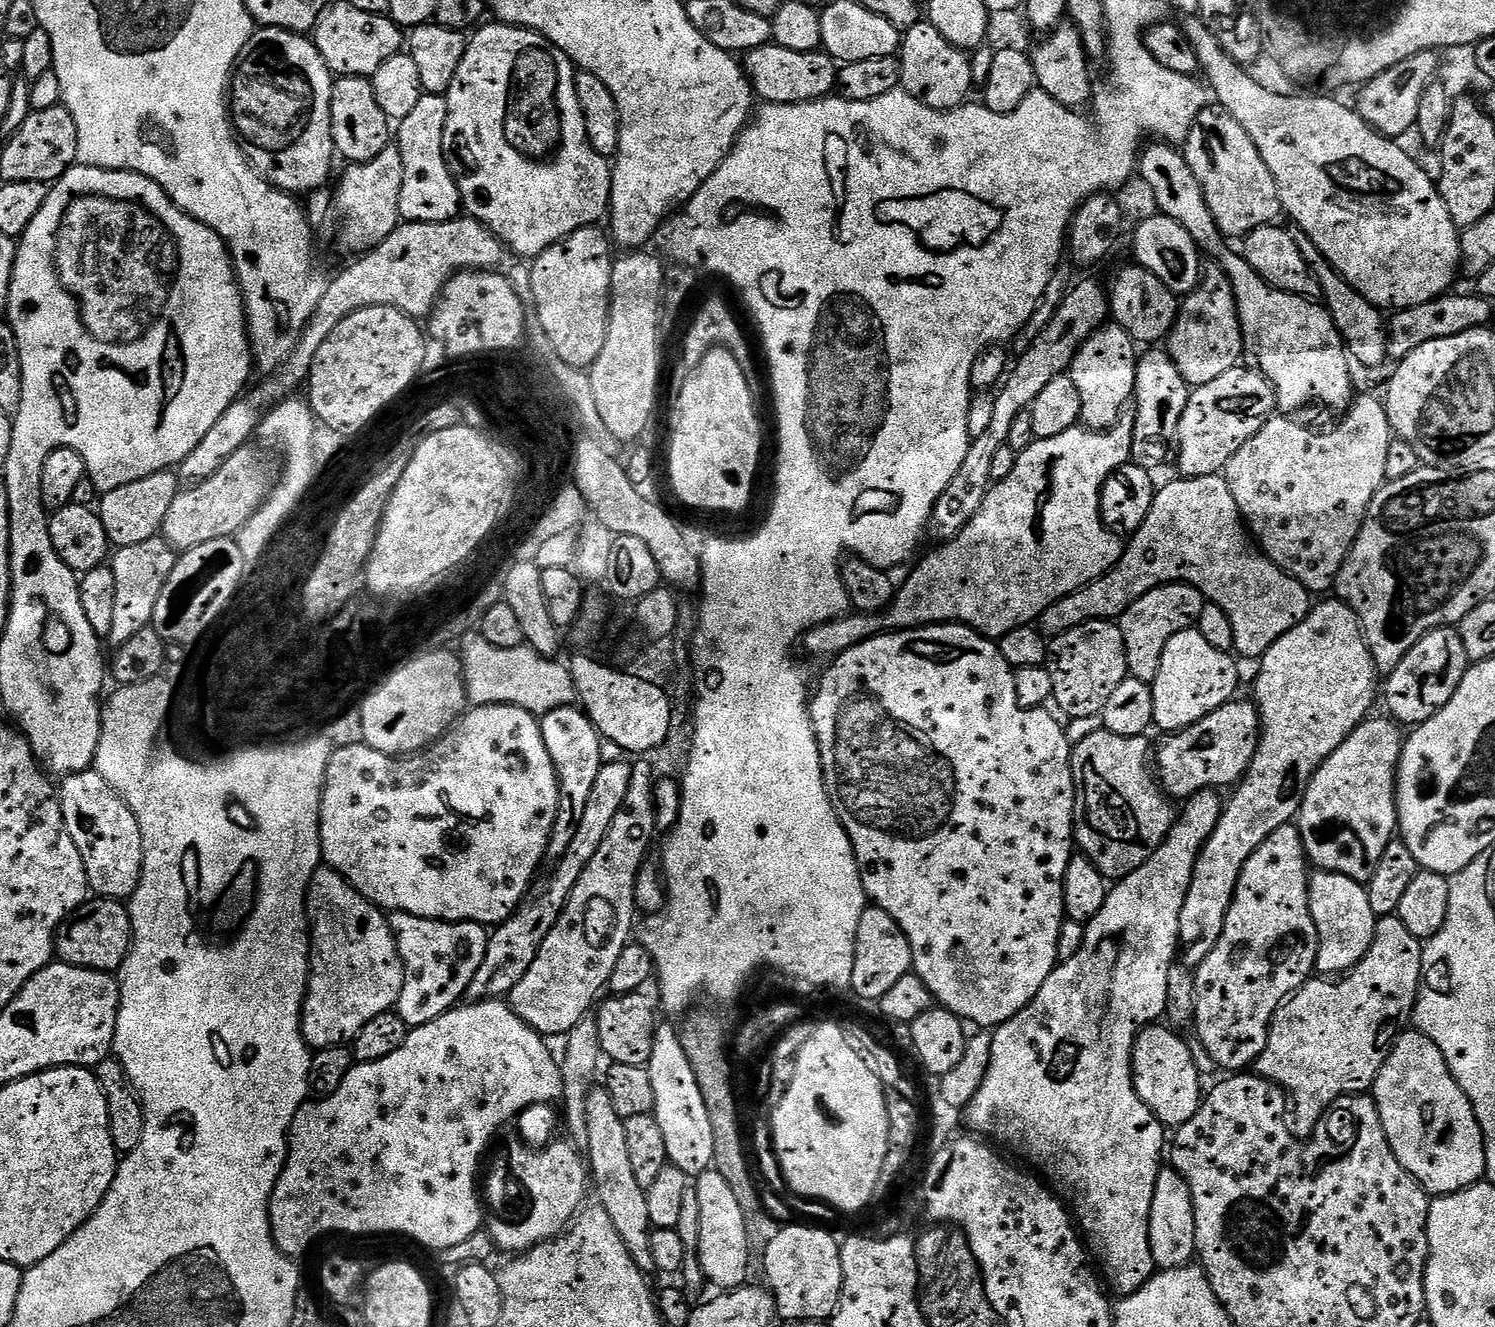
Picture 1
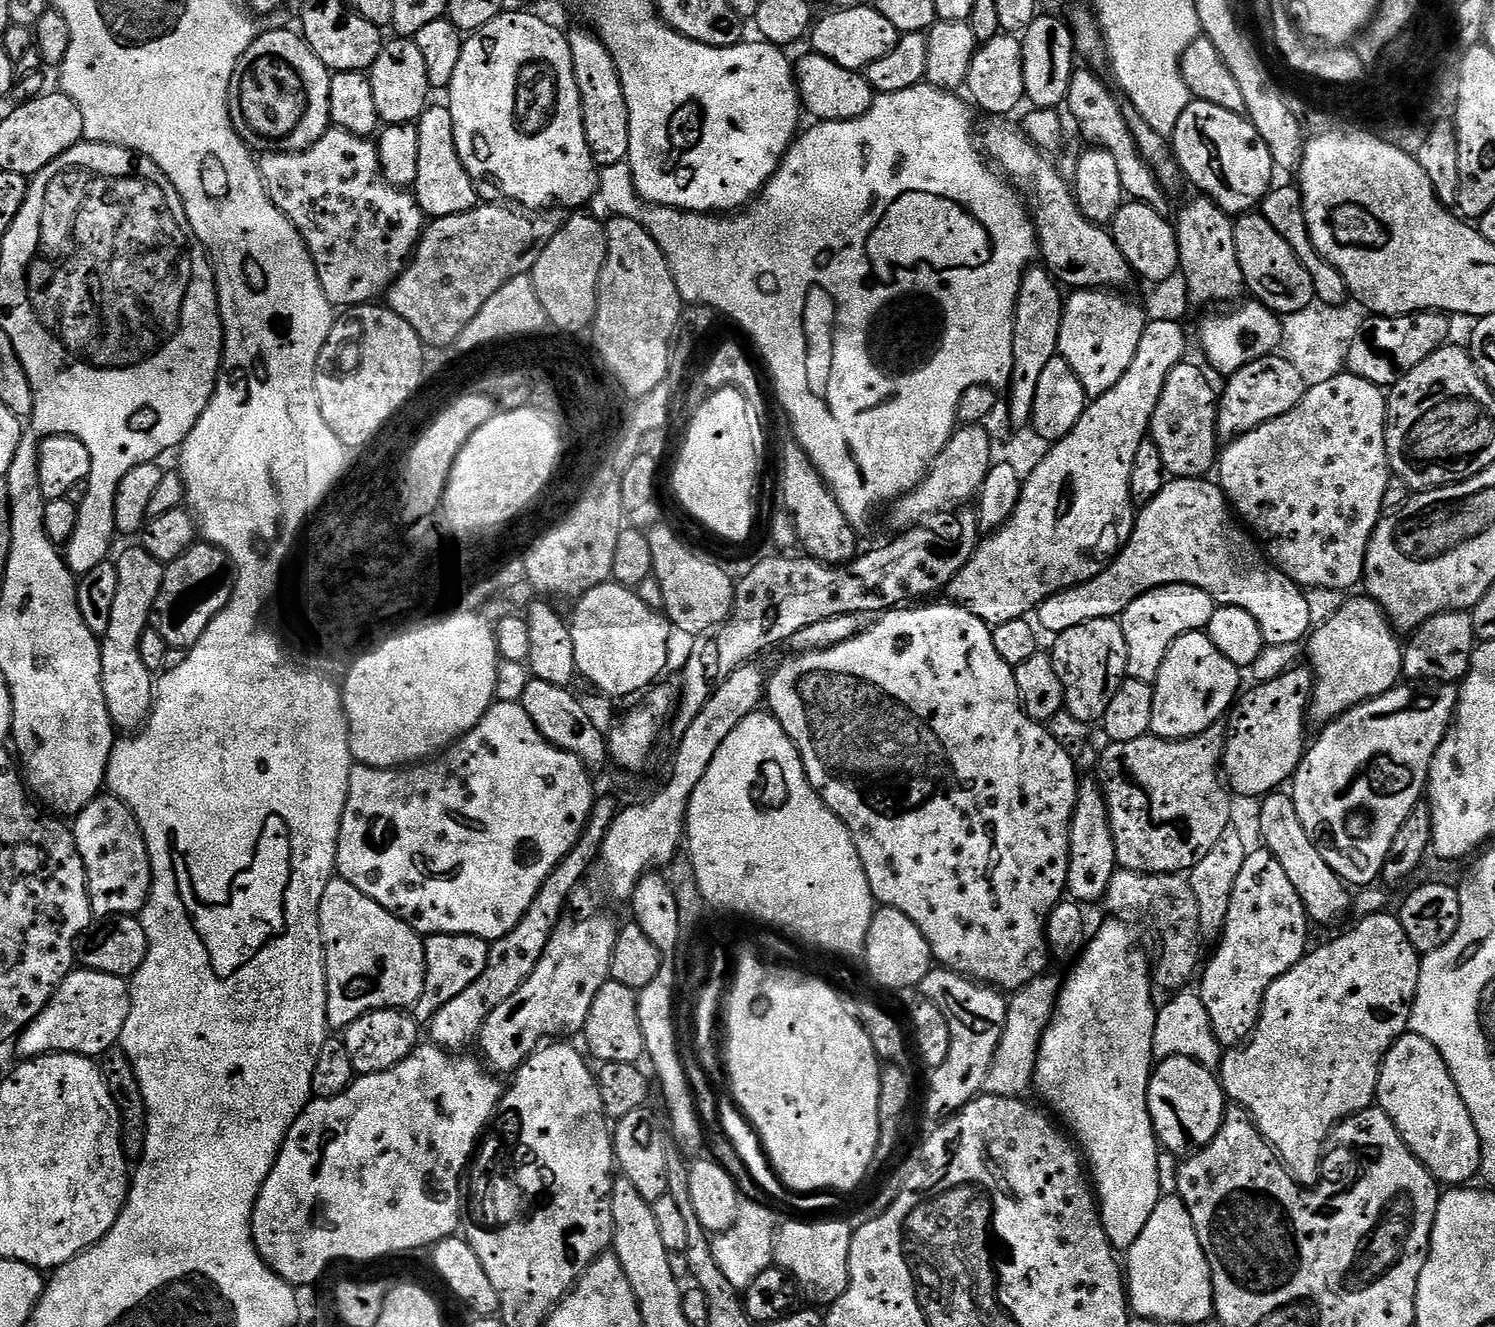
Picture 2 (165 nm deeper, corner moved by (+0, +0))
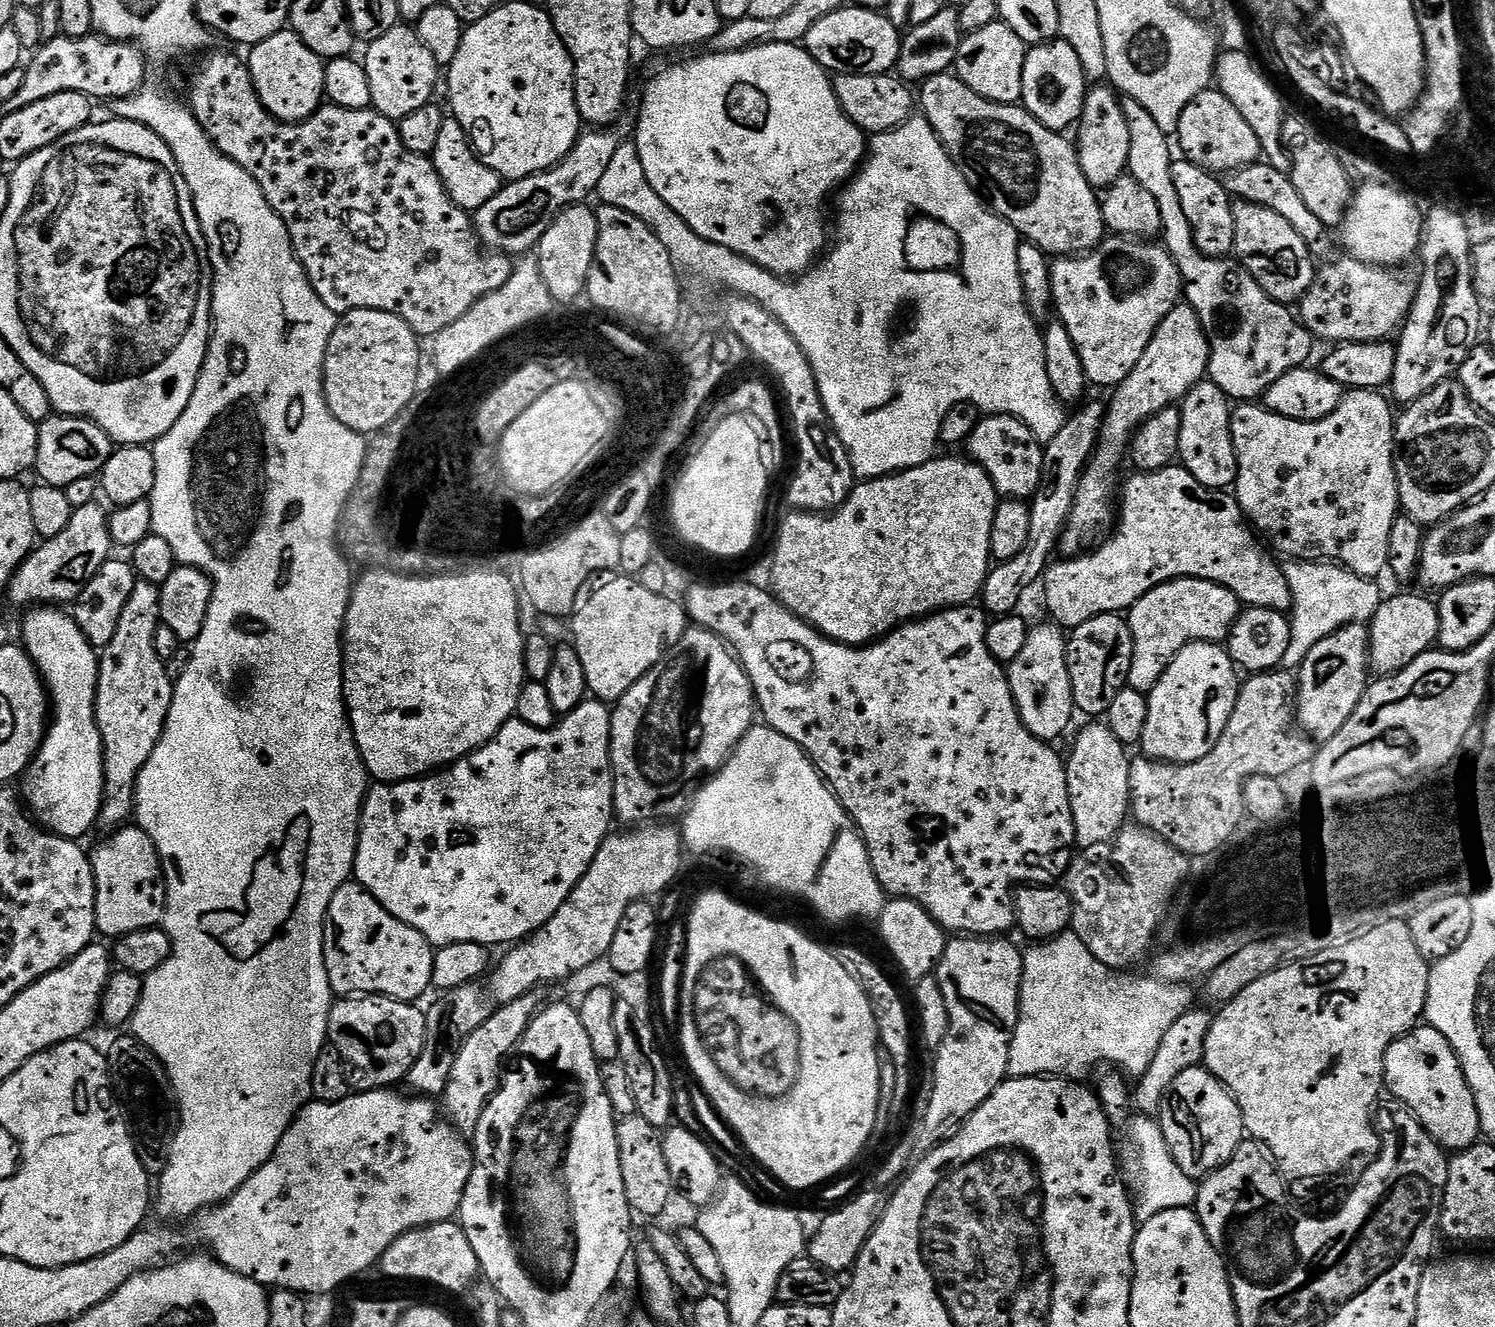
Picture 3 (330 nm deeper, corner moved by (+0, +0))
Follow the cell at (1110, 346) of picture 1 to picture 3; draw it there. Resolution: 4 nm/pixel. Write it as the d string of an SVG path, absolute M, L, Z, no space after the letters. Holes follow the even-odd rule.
M1108 238L1101 243L1098 250L1082 256L1060 258L1052 264L1052 299L1055 315L1060 315L1057 316L1059 323L1066 326L1066 330L1078 350L1078 358L1082 358L1082 366L1085 374L1088 375L1089 385L1101 384L1102 387L1108 388L1107 390L1115 389L1130 374L1130 370L1134 370L1134 366L1138 366L1138 358L1142 358L1146 346L1150 346L1150 338L1156 333L1156 328L1162 322L1162 318L1166 318L1166 314L1170 314L1170 310L1176 307L1181 296L1182 281L1180 272L1176 269L1176 263L1173 262L1167 248L1156 242L1141 242L1136 238Z

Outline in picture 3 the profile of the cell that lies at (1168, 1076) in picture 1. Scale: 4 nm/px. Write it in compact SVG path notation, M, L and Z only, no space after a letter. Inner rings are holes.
M1203 1066L1182 1070L1170 1082L1158 1119L1174 1162L1182 1166L1182 1174L1193 1178L1209 1176L1216 1168L1221 1168L1246 1136L1244 1119L1235 1098L1219 1078L1211 1076Z

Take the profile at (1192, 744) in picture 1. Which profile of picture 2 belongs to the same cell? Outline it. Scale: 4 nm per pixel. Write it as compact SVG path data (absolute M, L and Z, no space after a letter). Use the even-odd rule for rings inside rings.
M1308 666L1293 667L1284 675L1257 683L1248 693L1235 701L1230 712L1232 725L1226 728L1226 739L1222 753L1222 768L1226 773L1227 783L1235 795L1250 795L1264 798L1269 793L1275 793L1281 786L1287 785L1292 777L1296 775L1296 768L1303 760L1306 751L1306 740L1304 744L1304 720L1309 719L1308 703L1312 701L1312 685L1314 677L1312 669Z

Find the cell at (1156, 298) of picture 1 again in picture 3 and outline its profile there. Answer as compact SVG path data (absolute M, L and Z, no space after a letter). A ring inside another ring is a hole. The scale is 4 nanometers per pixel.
M955 74L935 76L934 78L923 81L923 83L919 85L919 88L919 111L922 113L924 119L930 122L934 134L940 140L940 145L948 151L948 157L956 163L958 170L964 175L968 185L980 193L988 207L991 208L997 216L1001 216L1007 224L1014 226L1014 230L1019 232L1025 241L1028 241L1034 246L1038 246L1043 252L1047 252L1049 257L1052 258L1082 256L1093 250L1099 249L1106 236L1104 215L1100 209L1102 200L1098 195L1097 189L1093 188L1091 182L1086 178L1086 174L1082 174L1082 166L1078 162L1076 145L1067 135L1061 134L1059 131L1048 129L1038 120L1038 118L1032 116L1031 113L1020 104L995 104L986 98L982 98L978 94L974 94L974 90L970 90L970 86L963 84L963 82L960 81L960 77Z

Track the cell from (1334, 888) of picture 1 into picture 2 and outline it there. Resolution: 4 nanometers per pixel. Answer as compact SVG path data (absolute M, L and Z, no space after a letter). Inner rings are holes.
M1269 793L1261 801L1260 827L1262 827L1263 845L1281 862L1282 870L1285 870L1286 876L1304 902L1309 919L1313 923L1334 922L1351 909L1351 891L1340 876L1330 870L1322 854L1318 853L1316 844L1306 834L1291 795L1282 793Z

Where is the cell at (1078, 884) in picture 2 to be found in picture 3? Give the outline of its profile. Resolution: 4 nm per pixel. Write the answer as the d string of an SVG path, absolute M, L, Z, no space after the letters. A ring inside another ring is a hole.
M1088 722L1088 725L1076 736L1076 745L1071 745L1066 756L1066 782L1068 783L1068 797L1070 798L1070 814L1076 831L1076 844L1087 846L1090 844L1107 844L1115 838L1125 827L1124 819L1130 816L1130 763L1129 749L1109 730L1107 723Z

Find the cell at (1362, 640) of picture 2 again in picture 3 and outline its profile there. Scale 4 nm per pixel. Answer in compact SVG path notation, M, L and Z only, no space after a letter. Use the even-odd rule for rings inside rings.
M1392 596L1381 599L1368 630L1368 663L1377 677L1401 672L1414 658L1429 651L1440 635L1440 609L1424 596Z

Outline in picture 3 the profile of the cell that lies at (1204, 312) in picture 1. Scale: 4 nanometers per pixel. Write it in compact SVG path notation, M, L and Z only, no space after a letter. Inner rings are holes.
M1187 158L1173 159L1172 177L1178 202L1182 202L1182 214L1186 214L1186 222L1190 222L1192 227L1196 249L1204 256L1231 257L1236 246L1232 213L1234 200L1224 189L1221 177L1208 172L1205 168L1199 168Z

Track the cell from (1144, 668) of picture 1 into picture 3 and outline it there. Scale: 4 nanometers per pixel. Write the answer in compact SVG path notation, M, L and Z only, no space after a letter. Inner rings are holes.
M1171 580L1150 590L1132 605L1126 616L1134 642L1127 687L1145 694L1152 692L1178 650L1194 642L1220 644L1227 641L1228 631L1241 611L1240 599L1233 592L1209 580Z

